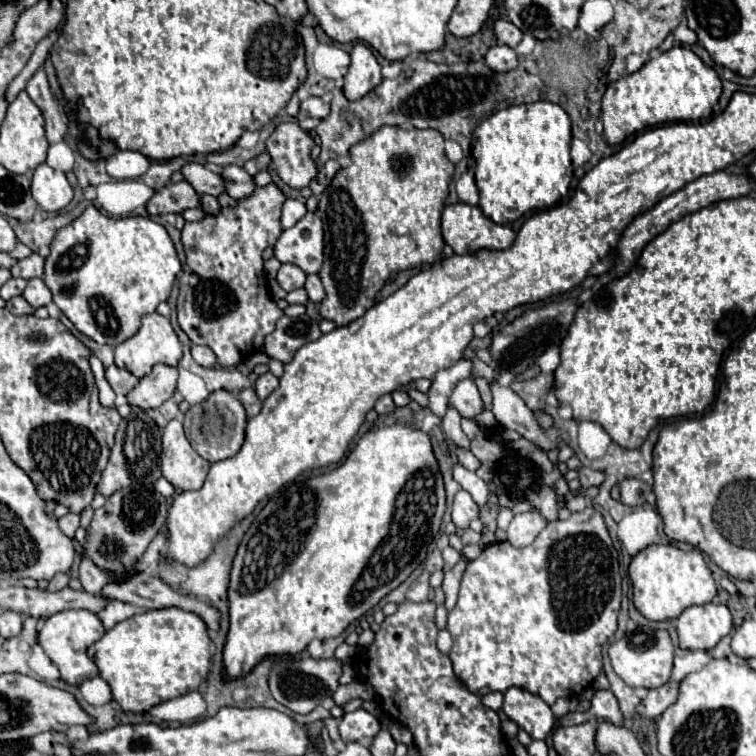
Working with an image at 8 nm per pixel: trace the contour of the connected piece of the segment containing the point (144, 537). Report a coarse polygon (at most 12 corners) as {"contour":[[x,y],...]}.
{"contour":[[154,486],[118,490],[84,556],[122,582],[166,520]]}

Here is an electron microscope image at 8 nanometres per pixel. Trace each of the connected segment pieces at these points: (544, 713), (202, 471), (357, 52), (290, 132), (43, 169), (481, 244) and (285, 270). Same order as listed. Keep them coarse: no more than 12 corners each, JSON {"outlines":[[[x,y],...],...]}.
{"outlines":[[[522,688],[504,694],[502,710],[532,740],[544,740],[554,714]],[[182,422],[162,434],[160,470],[178,490],[198,490],[206,462]],[[356,44],[344,94],[358,100],[382,82],[376,56]],[[284,122],[266,140],[274,170],[290,188],[318,174],[314,140],[298,122]],[[40,164],[32,196],[42,210],[60,212],[74,190],[64,172]],[[464,202],[444,208],[440,230],[454,254],[506,250],[516,234]],[[282,264],[276,276],[286,292],[302,288],[306,272],[294,264]]]}

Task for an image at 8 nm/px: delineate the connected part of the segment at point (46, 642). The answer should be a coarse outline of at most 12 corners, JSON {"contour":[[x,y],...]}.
{"contour":[[64,610],[38,634],[64,682],[98,676],[86,650],[104,634],[90,610]]}

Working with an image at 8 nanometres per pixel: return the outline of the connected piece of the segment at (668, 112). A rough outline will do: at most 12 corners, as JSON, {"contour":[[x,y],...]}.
{"contour":[[674,46],[602,96],[614,146],[666,122],[710,118],[718,74]]}

